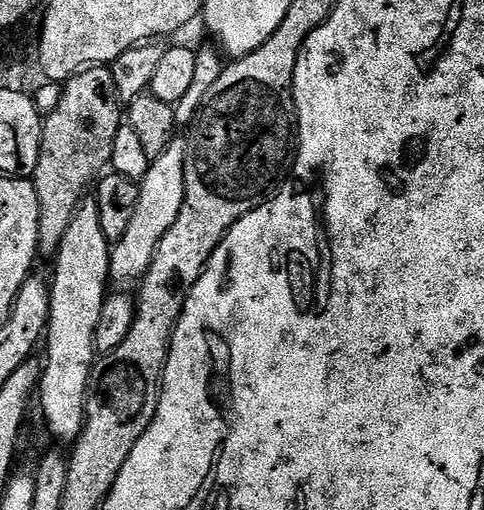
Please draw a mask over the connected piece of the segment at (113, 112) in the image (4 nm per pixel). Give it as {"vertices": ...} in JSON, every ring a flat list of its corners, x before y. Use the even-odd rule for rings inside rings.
{"vertices":[[86,66,64,81,62,101,41,125,39,166,31,177,39,198,37,246,42,257,56,257,71,218,86,199,85,191,110,167,115,134,122,123,123,102,117,97,112,67]]}

